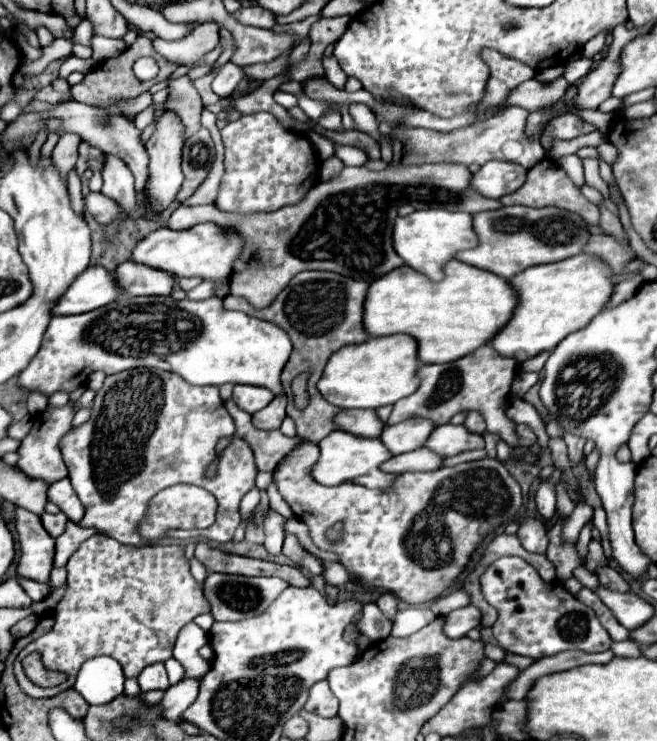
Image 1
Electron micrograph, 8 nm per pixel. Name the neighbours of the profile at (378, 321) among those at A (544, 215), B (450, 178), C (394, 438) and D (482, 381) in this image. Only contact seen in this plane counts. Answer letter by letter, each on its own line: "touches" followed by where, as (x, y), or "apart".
A: touches (483, 268)
B: touches (386, 274)
C: apart
D: touches (458, 358)

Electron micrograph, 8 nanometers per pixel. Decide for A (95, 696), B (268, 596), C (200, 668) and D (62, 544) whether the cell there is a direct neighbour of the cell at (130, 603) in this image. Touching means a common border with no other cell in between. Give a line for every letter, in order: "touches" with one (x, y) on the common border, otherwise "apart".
A: touches (98, 656)
B: touches (206, 598)
C: touches (177, 635)
D: touches (78, 546)

